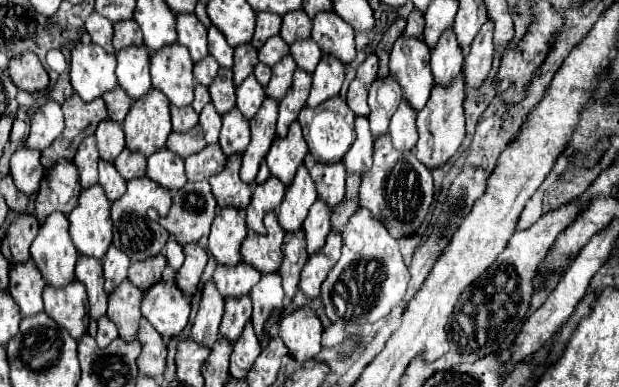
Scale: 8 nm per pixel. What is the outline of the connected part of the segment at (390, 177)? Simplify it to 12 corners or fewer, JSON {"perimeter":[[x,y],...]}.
{"perimeter":[[391,137],[375,141],[359,207],[391,237],[417,233],[433,177]]}

